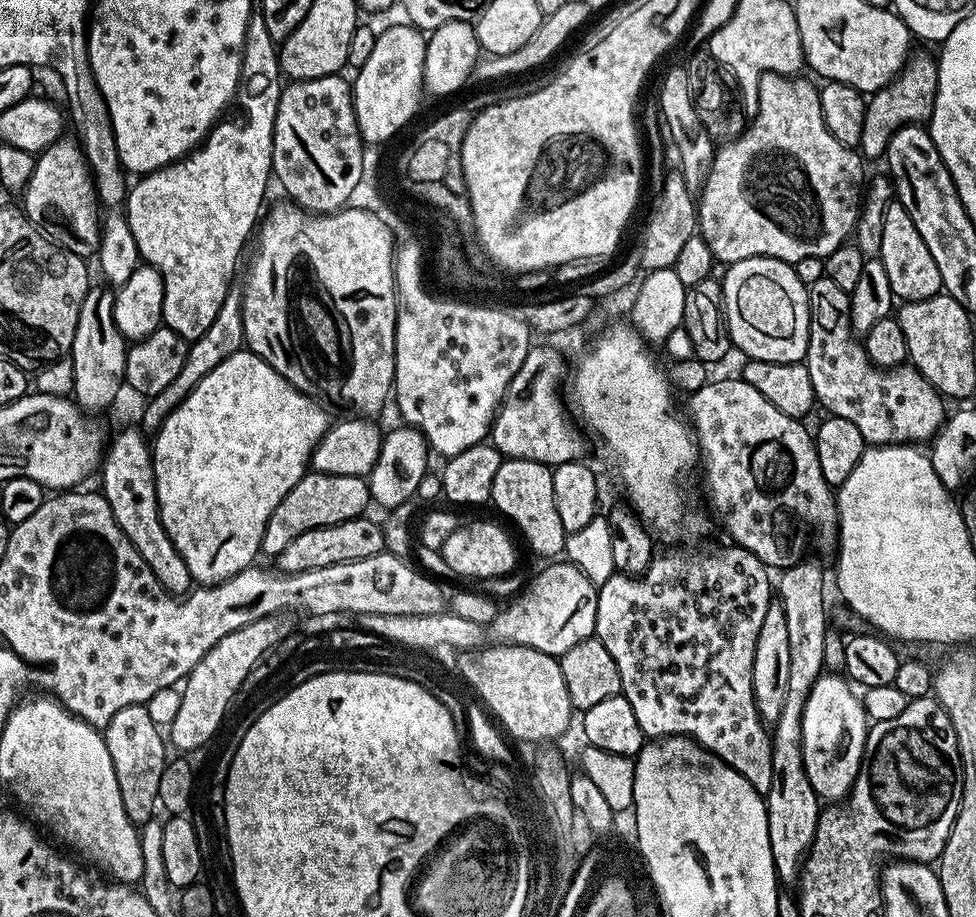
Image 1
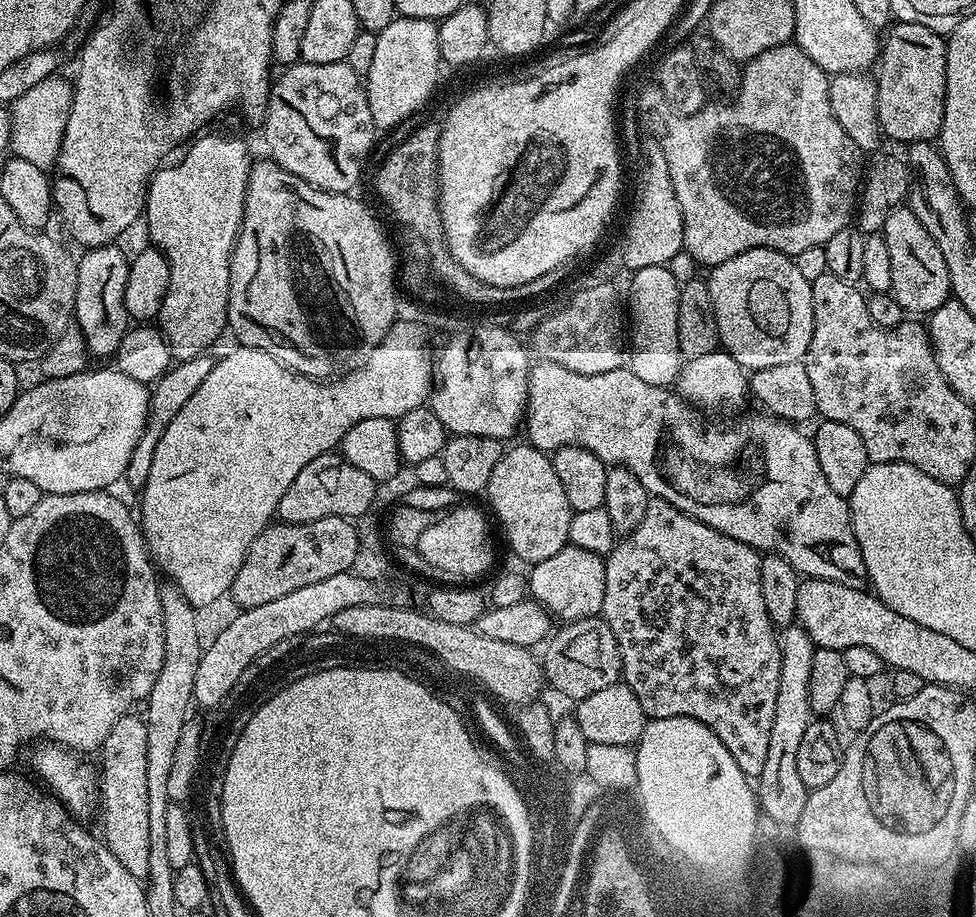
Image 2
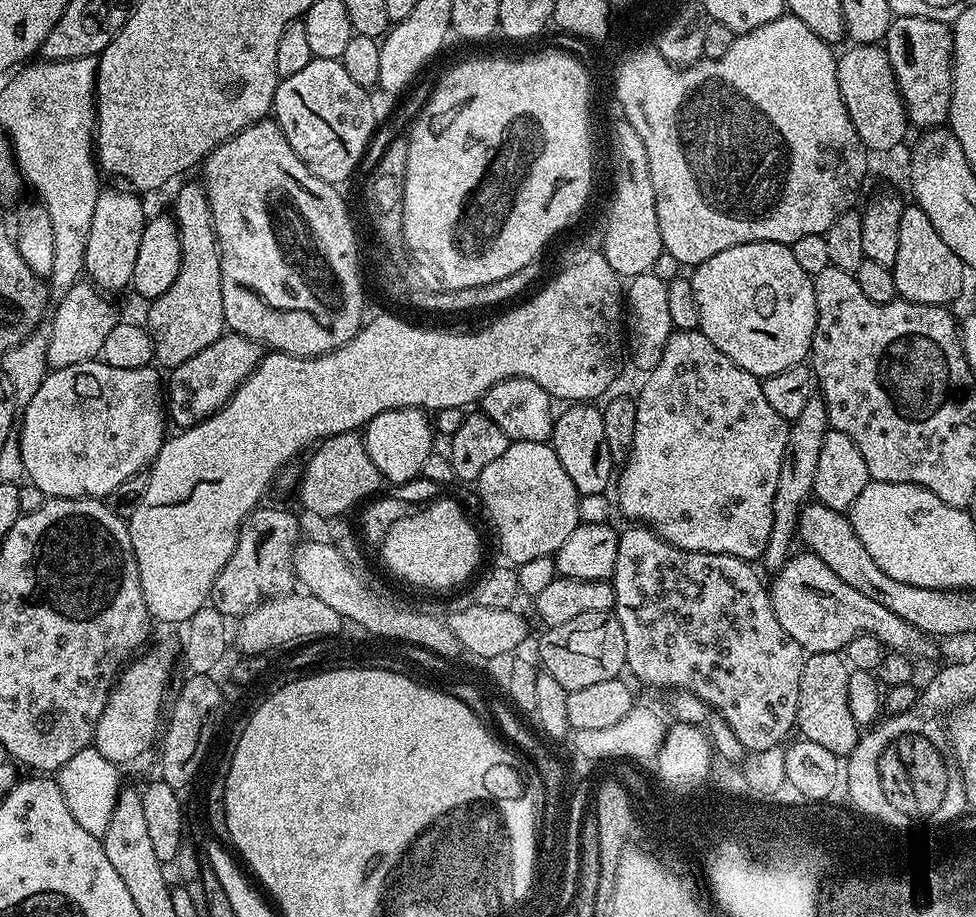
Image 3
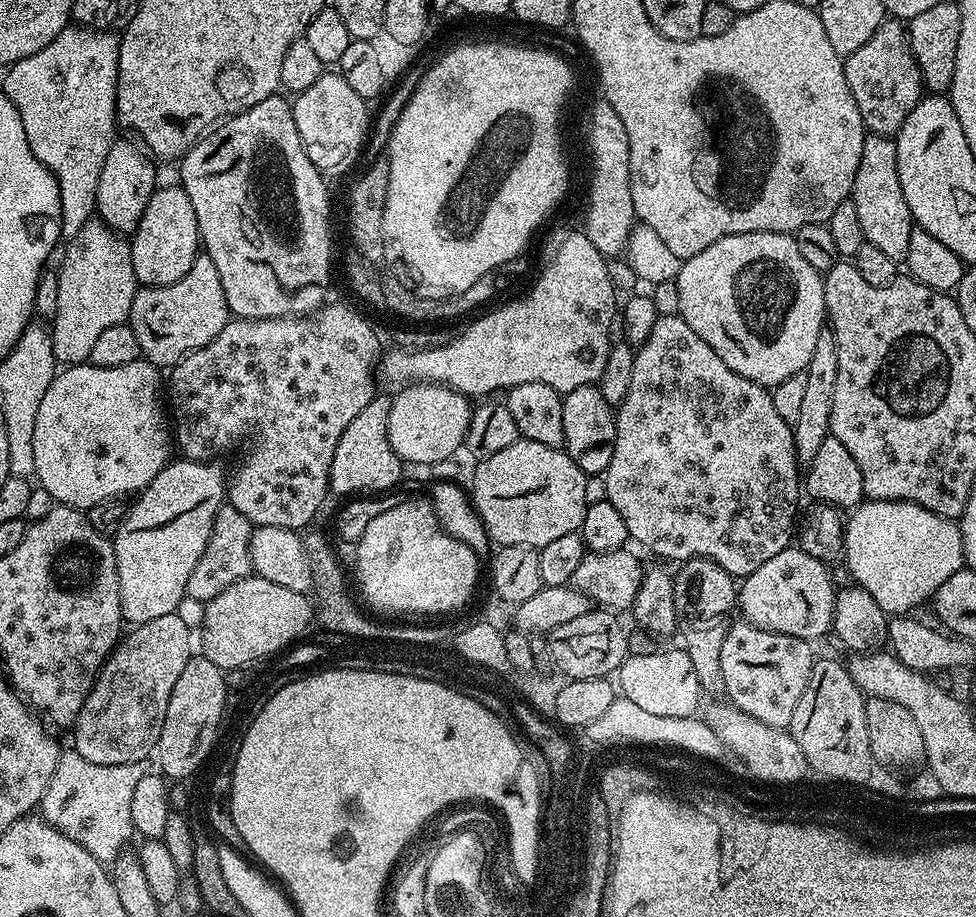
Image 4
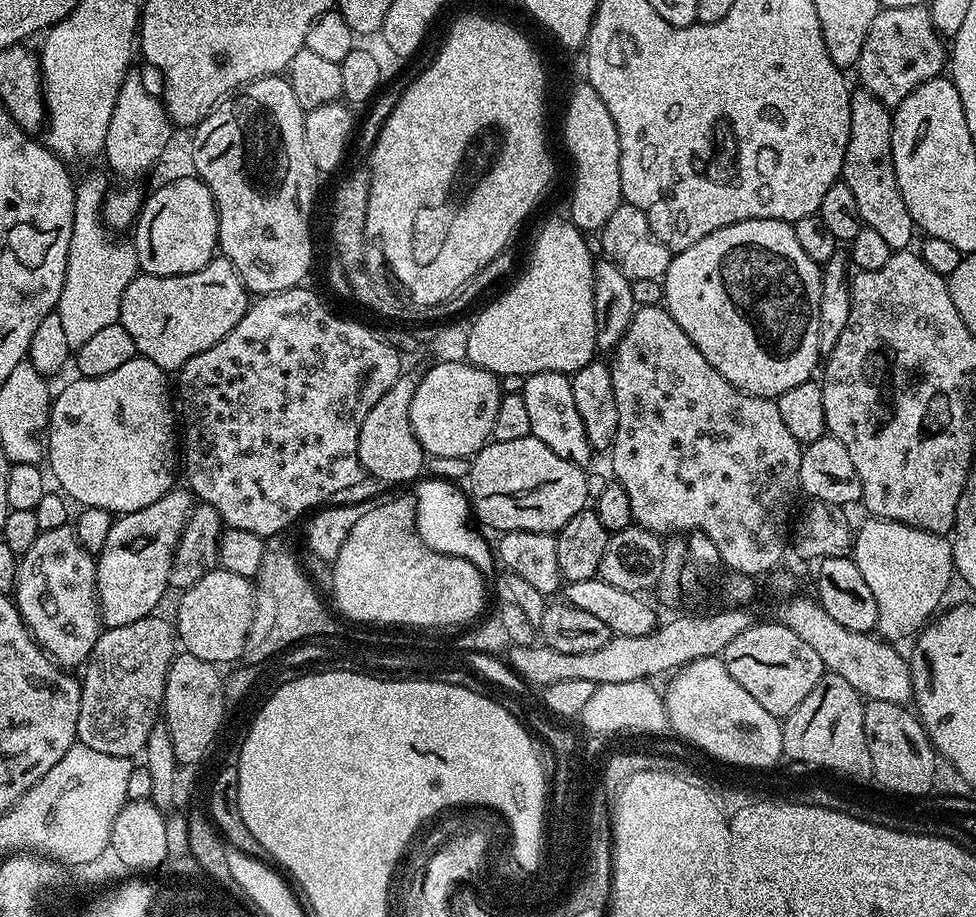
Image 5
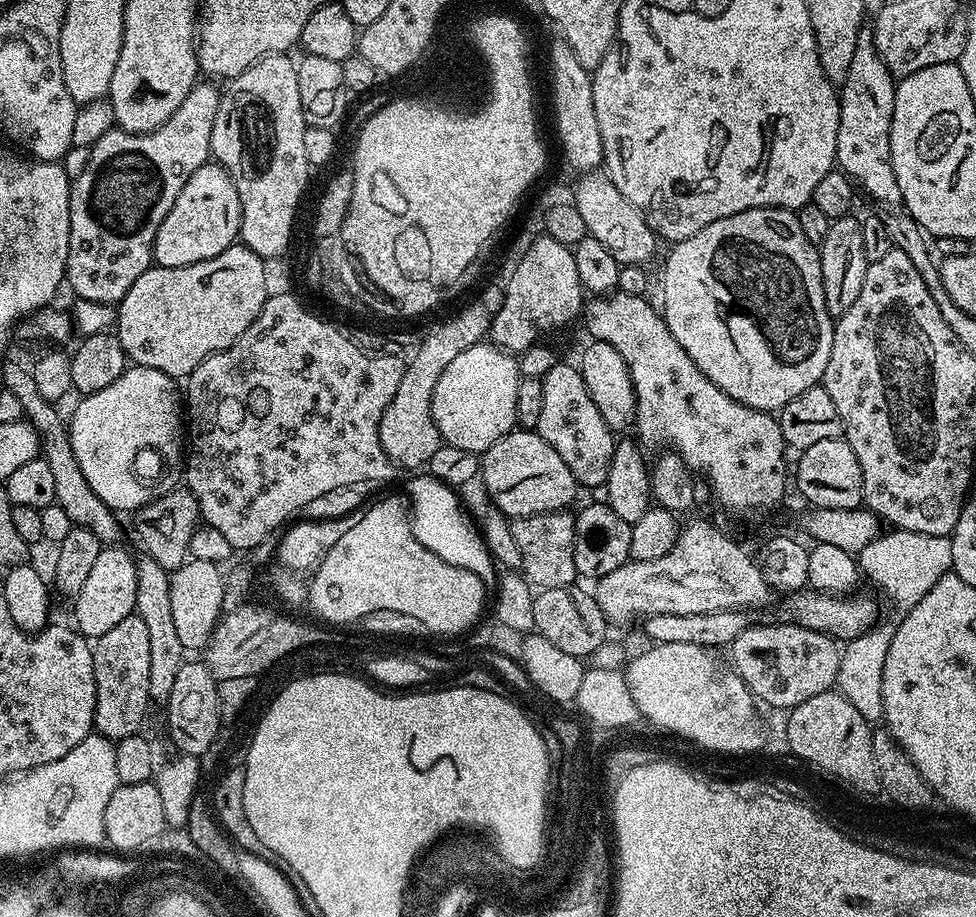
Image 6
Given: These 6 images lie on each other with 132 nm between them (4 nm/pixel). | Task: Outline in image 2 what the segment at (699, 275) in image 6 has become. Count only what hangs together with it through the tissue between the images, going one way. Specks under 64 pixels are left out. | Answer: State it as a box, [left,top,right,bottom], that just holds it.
[706,248,814,370]

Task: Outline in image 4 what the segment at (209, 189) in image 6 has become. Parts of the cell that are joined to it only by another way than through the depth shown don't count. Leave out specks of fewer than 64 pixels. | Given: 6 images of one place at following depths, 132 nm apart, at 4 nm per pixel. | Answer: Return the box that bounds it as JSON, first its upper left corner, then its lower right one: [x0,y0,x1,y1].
[131,186,201,286]

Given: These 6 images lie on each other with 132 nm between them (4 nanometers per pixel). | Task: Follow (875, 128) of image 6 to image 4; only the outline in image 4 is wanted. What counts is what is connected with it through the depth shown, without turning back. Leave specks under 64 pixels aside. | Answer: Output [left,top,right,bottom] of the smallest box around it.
[850,135,914,261]

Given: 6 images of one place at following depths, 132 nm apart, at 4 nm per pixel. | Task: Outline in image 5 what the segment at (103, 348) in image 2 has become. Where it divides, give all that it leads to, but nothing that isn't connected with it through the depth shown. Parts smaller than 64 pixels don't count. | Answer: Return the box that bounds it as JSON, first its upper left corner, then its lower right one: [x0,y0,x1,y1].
[102,74,174,182]

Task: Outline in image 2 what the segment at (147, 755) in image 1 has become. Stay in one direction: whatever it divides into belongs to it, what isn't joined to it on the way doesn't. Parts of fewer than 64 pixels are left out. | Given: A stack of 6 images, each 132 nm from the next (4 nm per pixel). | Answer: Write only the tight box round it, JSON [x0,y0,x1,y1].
[98,714,150,881]

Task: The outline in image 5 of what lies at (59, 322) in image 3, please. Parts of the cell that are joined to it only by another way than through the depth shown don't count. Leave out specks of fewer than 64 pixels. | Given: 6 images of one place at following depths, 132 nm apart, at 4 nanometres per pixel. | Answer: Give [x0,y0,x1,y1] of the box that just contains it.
[58,170,138,350]

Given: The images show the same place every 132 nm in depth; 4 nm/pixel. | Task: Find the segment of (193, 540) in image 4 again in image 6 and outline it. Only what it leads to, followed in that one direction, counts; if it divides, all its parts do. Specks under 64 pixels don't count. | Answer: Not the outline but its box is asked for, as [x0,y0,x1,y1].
[74,546,138,638]

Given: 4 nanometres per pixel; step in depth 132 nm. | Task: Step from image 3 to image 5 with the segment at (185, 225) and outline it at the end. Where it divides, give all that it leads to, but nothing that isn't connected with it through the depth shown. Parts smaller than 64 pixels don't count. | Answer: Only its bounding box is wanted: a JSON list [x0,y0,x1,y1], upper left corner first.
[118,258,250,370]

